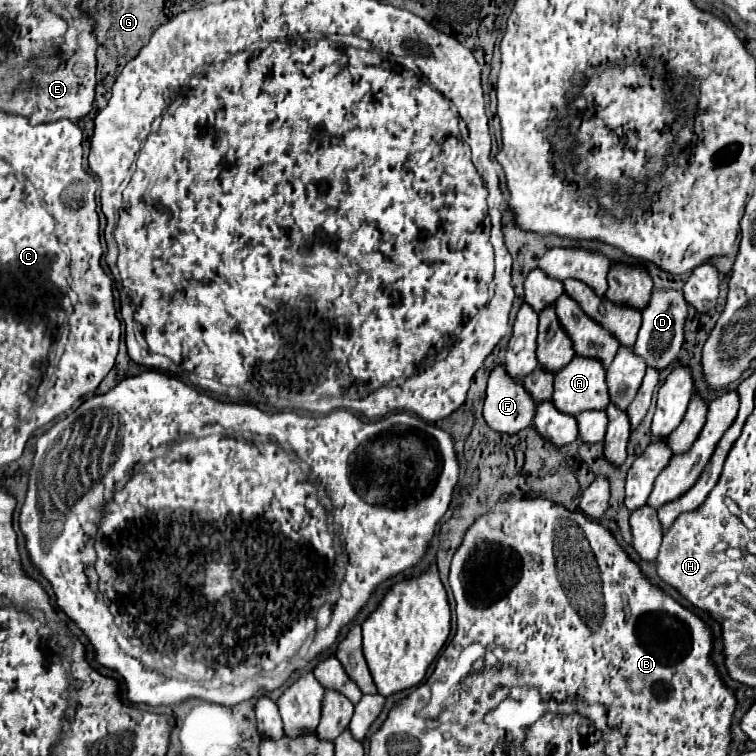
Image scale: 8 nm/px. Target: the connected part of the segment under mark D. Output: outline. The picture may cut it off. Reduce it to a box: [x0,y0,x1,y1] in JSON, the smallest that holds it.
[634,289,688,371]

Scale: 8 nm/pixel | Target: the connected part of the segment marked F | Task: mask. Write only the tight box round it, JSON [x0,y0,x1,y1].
[484,365,536,433]

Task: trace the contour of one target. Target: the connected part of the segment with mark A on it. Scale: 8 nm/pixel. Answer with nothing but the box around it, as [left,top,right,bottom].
[552,357,610,415]

